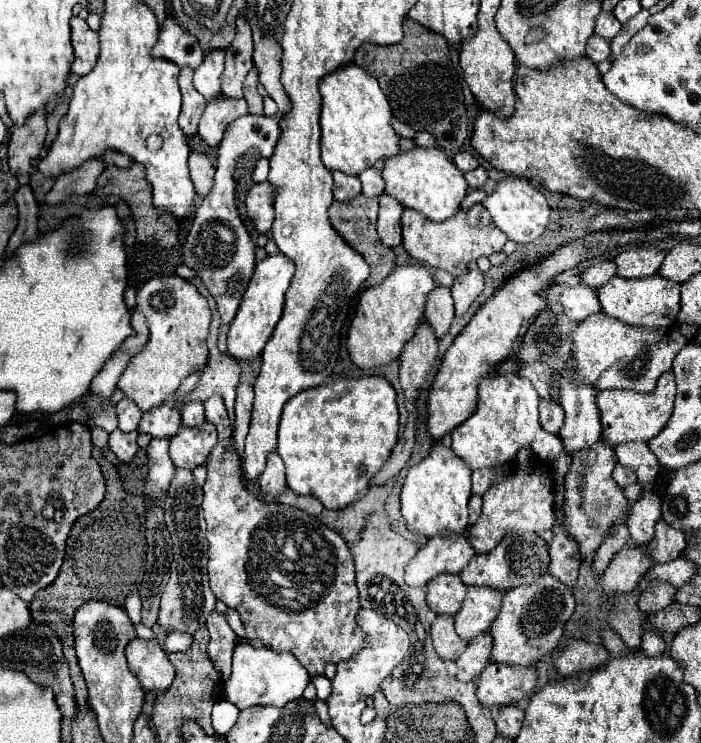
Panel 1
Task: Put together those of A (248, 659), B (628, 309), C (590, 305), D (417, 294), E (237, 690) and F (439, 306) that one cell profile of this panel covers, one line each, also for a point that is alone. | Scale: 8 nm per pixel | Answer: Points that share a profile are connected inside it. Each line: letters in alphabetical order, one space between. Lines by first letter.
A E
B
C
D
F

